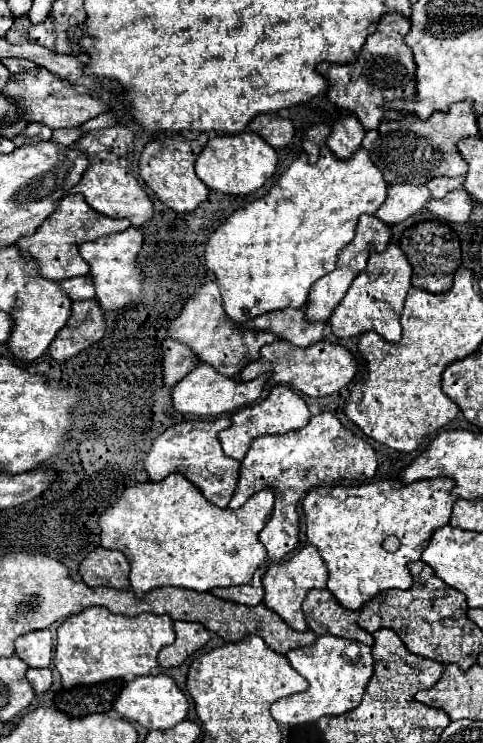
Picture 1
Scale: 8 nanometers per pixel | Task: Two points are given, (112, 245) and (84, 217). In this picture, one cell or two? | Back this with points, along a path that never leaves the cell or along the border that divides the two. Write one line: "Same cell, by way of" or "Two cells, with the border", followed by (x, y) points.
Two cells, with the border (89, 275), (90, 267), (80, 256), (78, 248), (84, 242), (99, 240), (104, 236), (127, 230), (131, 225)

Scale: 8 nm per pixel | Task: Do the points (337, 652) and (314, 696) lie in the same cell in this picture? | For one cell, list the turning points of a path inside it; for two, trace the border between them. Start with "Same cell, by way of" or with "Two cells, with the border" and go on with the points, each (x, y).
Same cell, by way of (333, 655), (324, 695)

